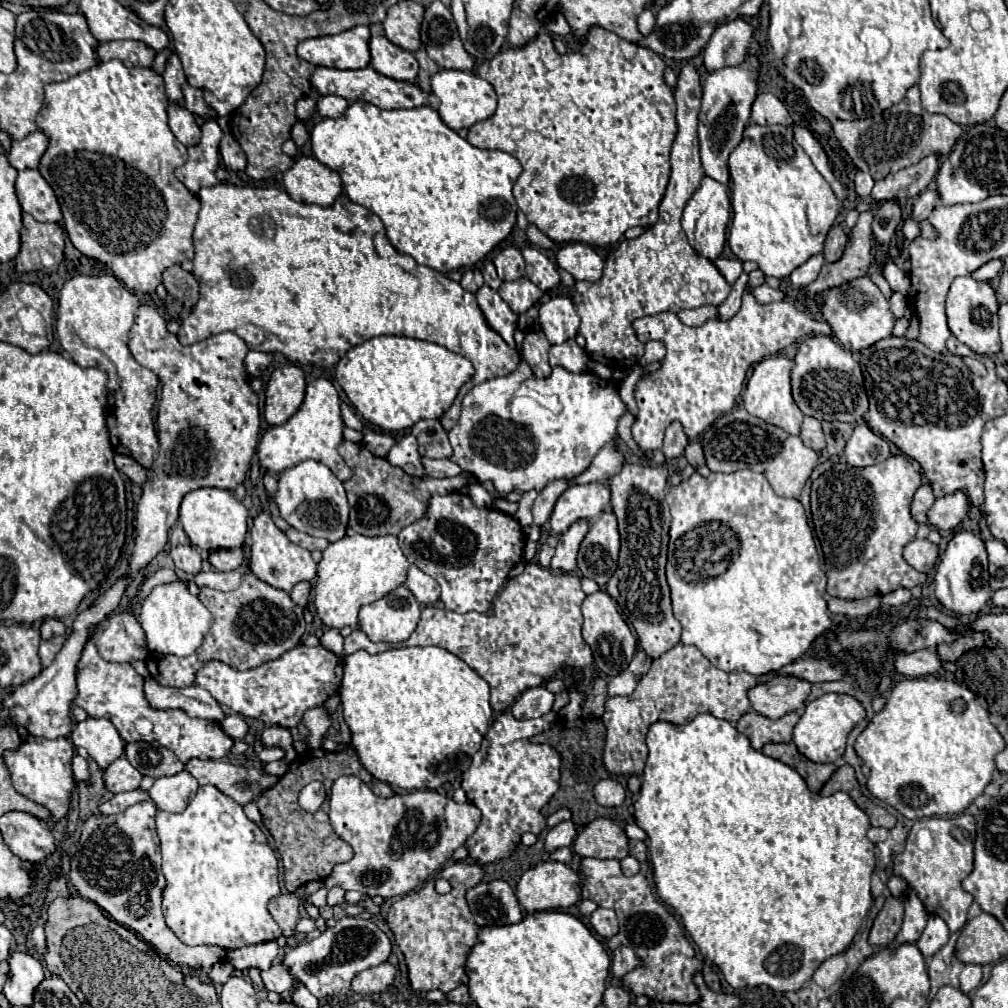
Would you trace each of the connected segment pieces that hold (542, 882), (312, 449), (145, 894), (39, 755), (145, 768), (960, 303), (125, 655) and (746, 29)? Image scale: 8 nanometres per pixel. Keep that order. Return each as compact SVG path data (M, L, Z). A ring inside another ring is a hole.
M542 862L522 874L516 898L526 912L568 908L580 898L580 876L568 864Z
M318 378L308 384L306 400L298 408L298 412L288 422L284 422L280 426L270 426L264 432L264 436L258 444L260 464L262 464L262 468L266 468L274 474L282 474L284 470L294 468L300 462L312 458L312 460L326 464L340 480L348 480L348 478L352 478L352 470L346 466L346 462L338 454L338 446L342 442L342 430L344 430L344 422L342 422L342 414L340 414L338 392L330 380Z
M138 802L130 808L126 808L124 812L118 812L112 816L104 816L100 812L92 814L82 826L78 852L70 860L72 862L70 882L74 884L74 888L78 890L78 894L82 898L96 902L104 912L108 912L108 916L112 920L134 930L144 942L154 946L170 962L192 966L192 968L210 968L212 964L226 958L226 950L220 946L198 946L198 948L186 946L164 922L160 904L162 904L162 890L164 890L166 882L164 882L164 874L160 870L160 846L158 846L158 838L156 838L154 814L156 814L154 802Z
M26 736L18 748L4 750L4 762L8 766L14 790L26 796L28 800L44 806L50 812L50 816L44 820L48 828L66 818L70 812L72 794L76 790L76 780L72 776L72 756L74 756L74 746L68 738L48 740L48 738Z
M130 742L124 746L128 762L144 776L160 778L184 770L184 764L158 742Z
M962 276L952 282L948 298L946 298L948 328L962 344L966 344L976 354L994 356L1000 352L998 314L996 312L998 312L998 300L988 282L978 282L972 276Z
M118 612L104 620L100 632L94 634L94 642L98 648L98 654L108 662L130 662L130 660L144 660L148 656L146 650L146 638L144 630L138 624L138 620L130 612Z
M744 18L720 24L704 52L704 66L712 72L724 66L736 66L744 60L752 38L752 26Z

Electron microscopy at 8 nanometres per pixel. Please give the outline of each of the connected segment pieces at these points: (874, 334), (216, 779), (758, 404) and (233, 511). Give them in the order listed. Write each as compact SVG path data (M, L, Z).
M860 276L852 282L844 282L828 290L822 298L822 316L830 324L838 344L852 352L868 348L882 338L888 338L894 328L894 316L888 308L888 300L868 276Z
M192 758L186 764L186 770L198 780L198 784L214 784L224 794L234 798L240 806L252 802L278 780L276 776L268 776L254 768L234 766L222 760Z
M786 356L764 358L760 364L756 364L756 368L746 384L746 390L742 392L742 402L744 402L744 408L752 416L762 418L764 422L768 422L772 426L786 430L788 434L798 434L804 414L800 414L800 408L796 406L796 402L790 394L790 368L792 366L794 366L794 362Z
M198 488L194 492L188 492L180 504L180 522L184 526L186 536L196 548L206 552L242 546L246 538L246 520L248 510L232 496L230 490Z

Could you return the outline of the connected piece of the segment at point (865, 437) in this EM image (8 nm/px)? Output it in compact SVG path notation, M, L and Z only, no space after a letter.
M864 422L854 428L854 434L846 442L844 458L850 466L872 466L880 464L890 456L890 444L886 438L874 434Z

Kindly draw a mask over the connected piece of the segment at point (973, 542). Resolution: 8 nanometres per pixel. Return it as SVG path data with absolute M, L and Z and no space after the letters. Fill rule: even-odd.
M960 530L958 534L954 534L954 538L948 542L948 546L936 566L934 586L936 586L936 598L942 602L942 606L946 606L952 612L978 614L978 612L986 610L992 590L988 586L986 546L978 534L974 534L972 530Z

